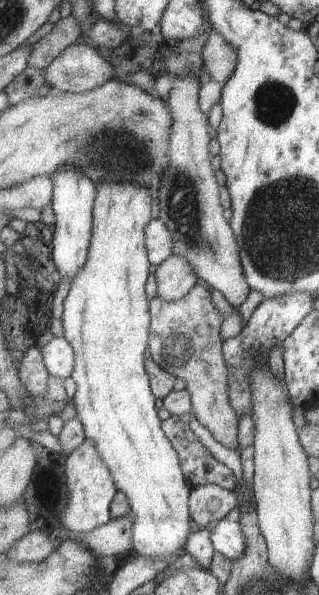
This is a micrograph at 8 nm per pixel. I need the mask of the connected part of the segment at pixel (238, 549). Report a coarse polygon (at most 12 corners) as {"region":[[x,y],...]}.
{"region":[[228,517],[212,529],[212,544],[230,560],[248,548],[242,523]]}

